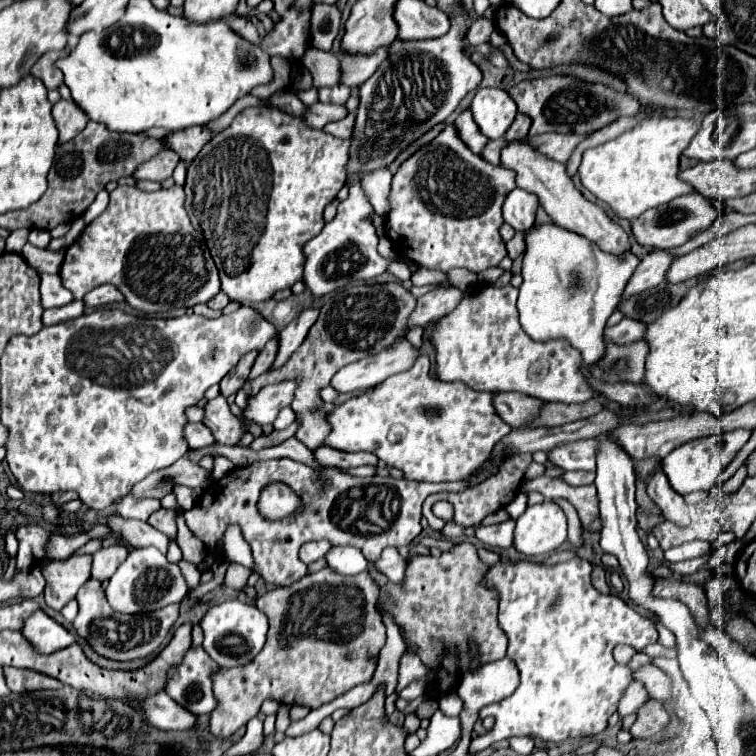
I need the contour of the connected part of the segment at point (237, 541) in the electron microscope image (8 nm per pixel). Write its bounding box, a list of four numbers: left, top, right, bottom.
[223,525,253,569]

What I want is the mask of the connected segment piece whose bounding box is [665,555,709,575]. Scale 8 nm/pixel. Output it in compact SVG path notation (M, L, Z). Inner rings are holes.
M707 555L705 557L699 557L699 559L691 559L691 561L681 561L681 563L667 563L665 561L665 565L667 567L671 567L675 573L679 573L679 575L689 575L689 573L695 573L695 571L699 571L699 567L703 565L703 563L707 563Z

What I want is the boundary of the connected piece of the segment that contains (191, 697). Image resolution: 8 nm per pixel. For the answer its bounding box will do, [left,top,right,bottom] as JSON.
[165,647,219,715]

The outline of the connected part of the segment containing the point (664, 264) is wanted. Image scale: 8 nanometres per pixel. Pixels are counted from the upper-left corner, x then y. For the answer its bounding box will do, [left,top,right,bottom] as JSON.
[623,251,677,297]

